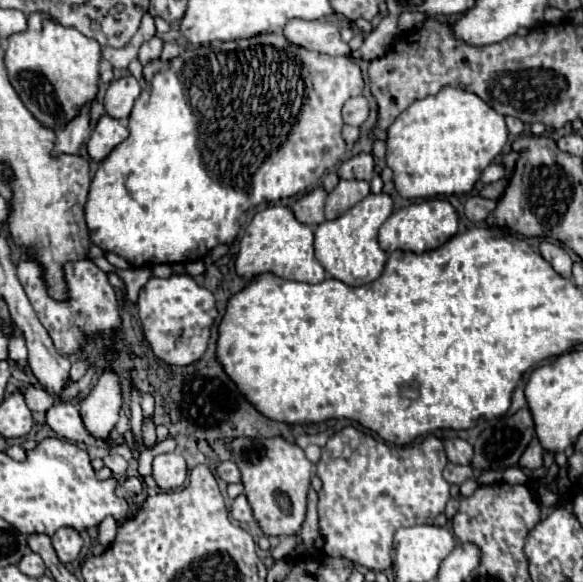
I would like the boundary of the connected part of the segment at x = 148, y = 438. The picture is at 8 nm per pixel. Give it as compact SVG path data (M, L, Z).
M143 418L143 444L155 444L155 424L151 418Z

